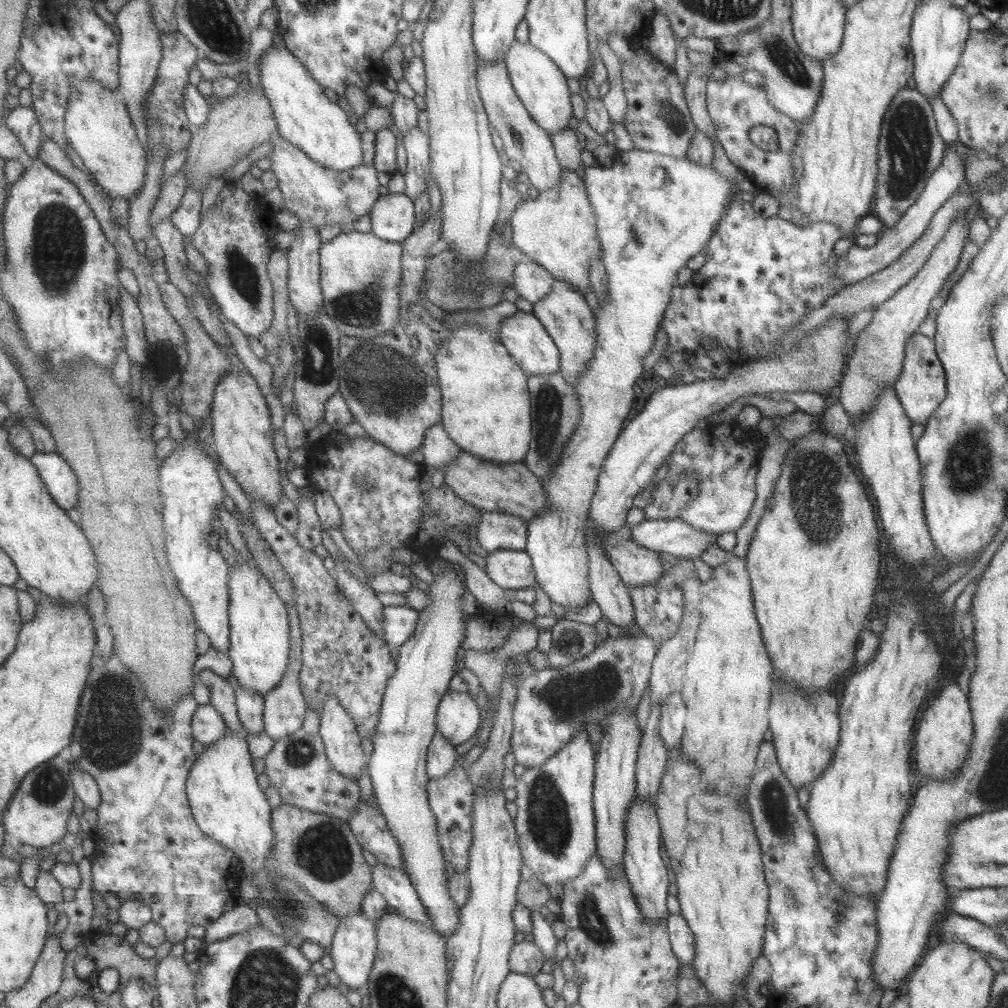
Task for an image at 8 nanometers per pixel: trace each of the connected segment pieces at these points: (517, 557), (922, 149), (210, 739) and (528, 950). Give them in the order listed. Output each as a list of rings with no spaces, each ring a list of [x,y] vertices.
[[[495,550],[485,561],[486,575],[508,593],[535,585],[532,562],[524,550]]]
[[[901,88],[881,118],[877,145],[878,169],[875,177],[873,214],[883,227],[893,228],[905,209],[923,190],[929,174],[942,162],[946,143],[938,135],[932,107],[915,89]]]
[[[212,704],[200,705],[194,714],[192,723],[194,737],[205,747],[219,740],[229,729],[224,715]]]
[[[522,940],[514,943],[508,952],[508,965],[511,973],[534,976],[539,973],[544,956],[533,941]]]

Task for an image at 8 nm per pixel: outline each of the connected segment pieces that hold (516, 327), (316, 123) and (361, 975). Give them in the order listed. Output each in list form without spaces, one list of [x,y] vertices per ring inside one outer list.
[[[517,310],[517,313],[513,313],[511,317],[501,322],[498,340],[507,350],[507,355],[525,375],[547,376],[558,371],[559,351],[555,347],[553,339],[545,333],[545,328],[537,321],[532,312],[525,313]]]
[[[271,45],[257,61],[265,96],[275,112],[278,136],[304,150],[311,158],[335,170],[349,170],[362,164],[362,134],[349,122],[351,114],[337,101],[329,100],[324,86],[286,45]]]
[[[351,914],[340,918],[339,931],[332,942],[330,956],[334,962],[334,972],[339,976],[344,990],[352,989],[362,992],[366,990],[370,982],[370,974],[379,952],[377,923],[372,919],[367,919],[365,914]]]

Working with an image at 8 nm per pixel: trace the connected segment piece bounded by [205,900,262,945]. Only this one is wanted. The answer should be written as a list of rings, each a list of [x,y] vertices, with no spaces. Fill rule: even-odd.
[[[237,900],[232,911],[227,911],[224,917],[219,918],[206,929],[205,940],[210,945],[219,940],[233,936],[235,933],[251,930],[255,926],[262,926],[257,916],[257,910],[249,908],[247,901]]]

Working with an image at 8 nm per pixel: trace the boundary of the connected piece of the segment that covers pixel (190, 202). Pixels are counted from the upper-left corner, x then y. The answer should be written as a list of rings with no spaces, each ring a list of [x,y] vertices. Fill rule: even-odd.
[[[189,187],[181,206],[172,214],[173,224],[185,235],[193,236],[201,226],[202,190]]]

